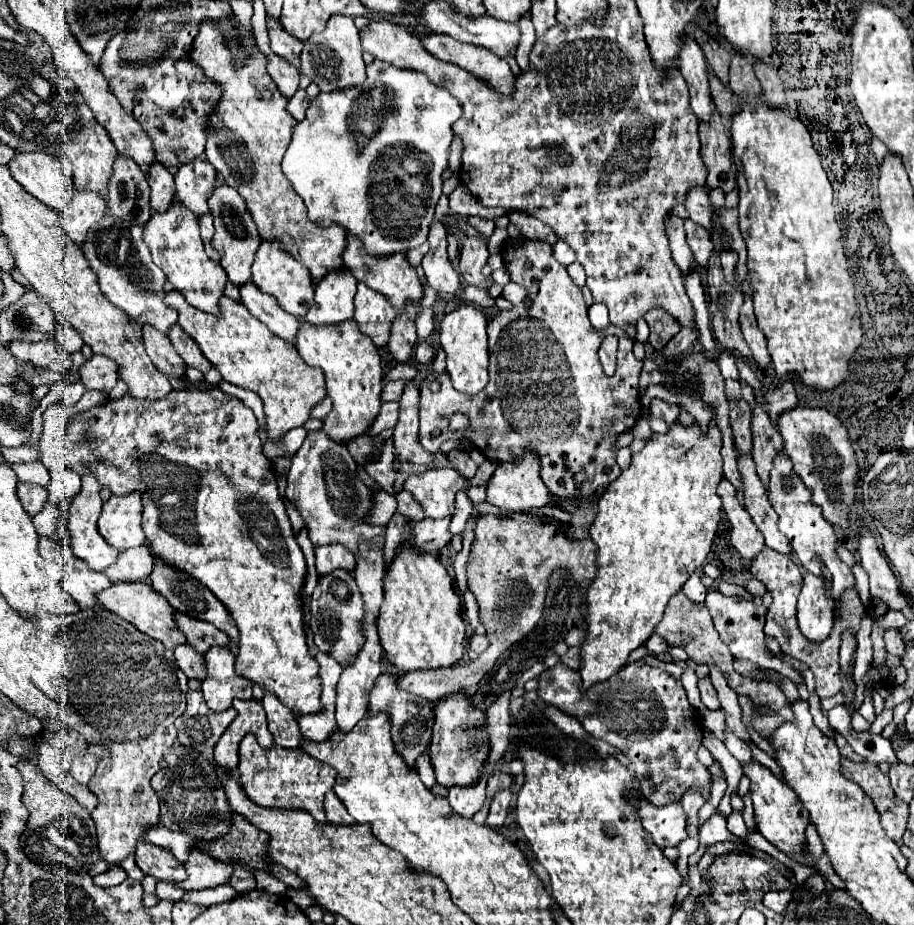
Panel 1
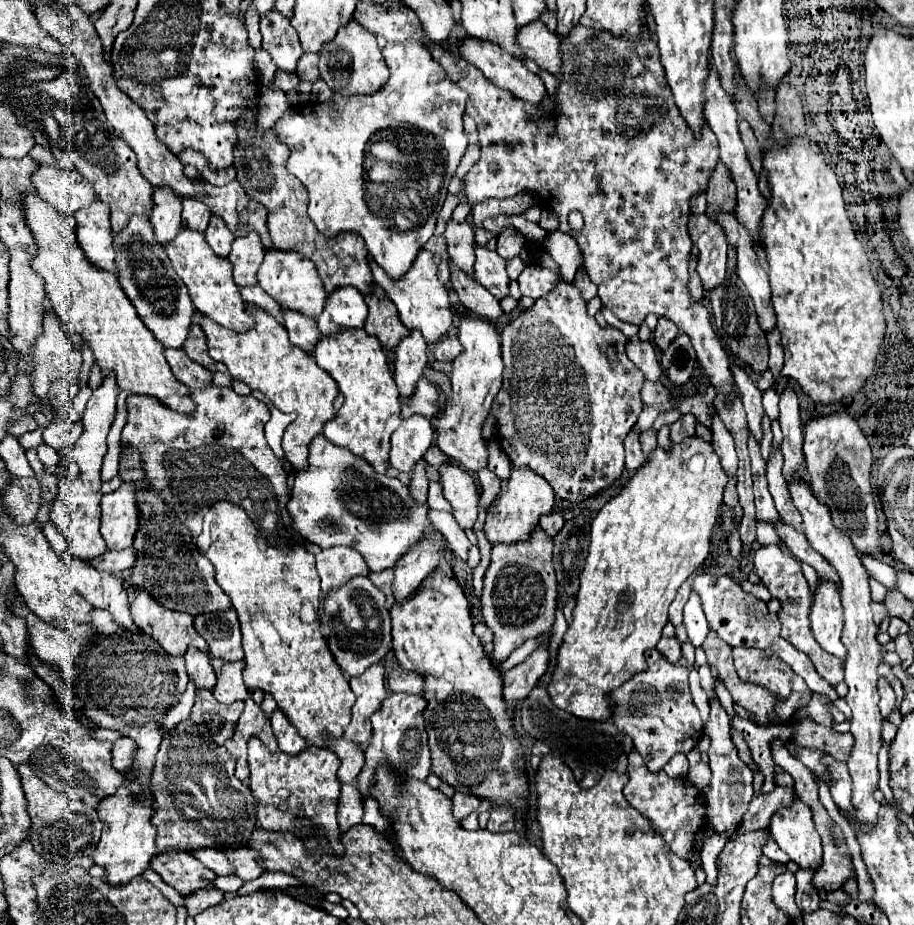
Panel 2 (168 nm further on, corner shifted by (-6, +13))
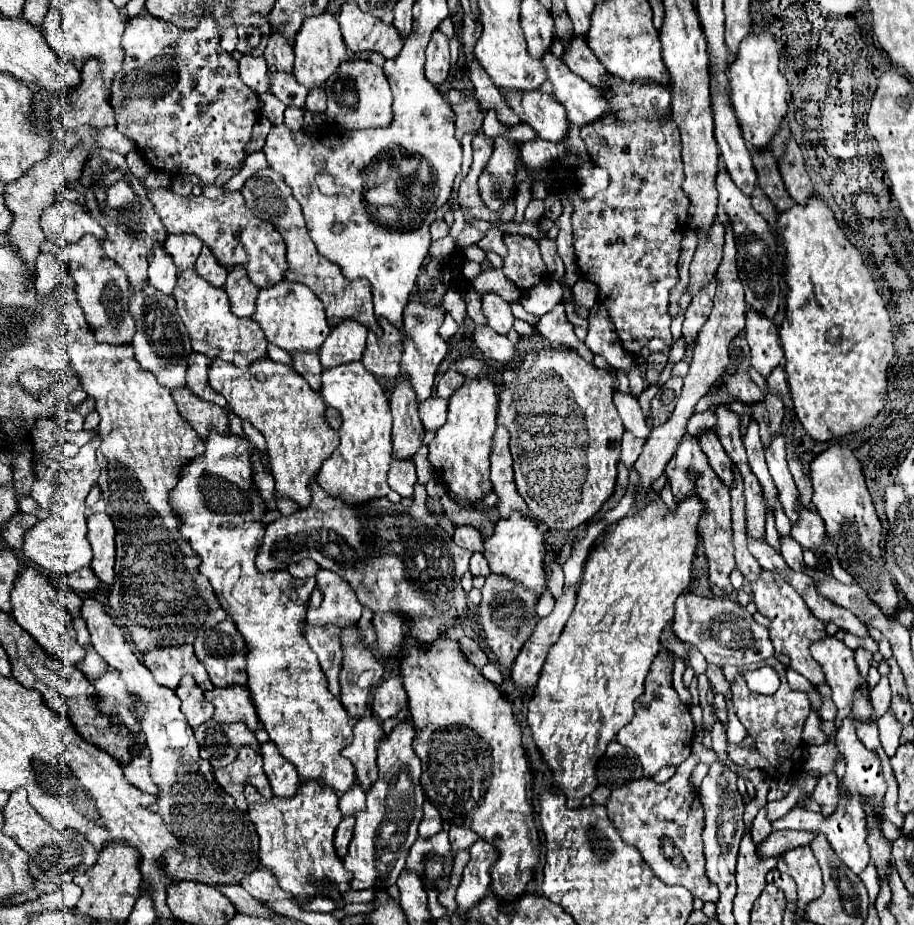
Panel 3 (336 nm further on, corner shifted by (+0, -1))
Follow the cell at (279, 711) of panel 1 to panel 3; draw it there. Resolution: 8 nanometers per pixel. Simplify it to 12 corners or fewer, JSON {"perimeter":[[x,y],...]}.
{"perimeter":[[269,741],[261,745],[275,797],[293,797],[299,775]]}

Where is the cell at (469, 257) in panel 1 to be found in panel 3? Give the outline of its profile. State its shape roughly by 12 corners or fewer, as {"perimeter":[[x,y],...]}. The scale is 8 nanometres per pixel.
{"perimeter":[[495,293],[483,297],[483,313],[489,327],[507,335],[513,313],[505,299]]}

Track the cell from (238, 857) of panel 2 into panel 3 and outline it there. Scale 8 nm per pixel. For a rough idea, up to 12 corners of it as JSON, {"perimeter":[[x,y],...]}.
{"perimeter":[[269,869],[253,871],[241,887],[263,903],[287,899]]}

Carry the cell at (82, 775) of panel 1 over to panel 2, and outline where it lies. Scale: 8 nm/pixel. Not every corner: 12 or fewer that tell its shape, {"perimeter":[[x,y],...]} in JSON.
{"perimeter":[[129,737],[113,743],[113,767],[123,771],[131,765],[135,743]]}

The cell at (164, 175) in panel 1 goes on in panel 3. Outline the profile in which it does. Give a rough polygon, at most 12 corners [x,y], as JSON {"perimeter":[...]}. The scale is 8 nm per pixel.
{"perimeter":[[163,245],[149,255],[149,283],[173,295],[177,267]]}

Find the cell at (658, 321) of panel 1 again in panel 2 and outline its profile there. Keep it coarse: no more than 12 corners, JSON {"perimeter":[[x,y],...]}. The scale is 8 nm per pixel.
{"perimeter":[[659,317],[653,333],[655,345],[665,351],[677,337],[679,327]]}

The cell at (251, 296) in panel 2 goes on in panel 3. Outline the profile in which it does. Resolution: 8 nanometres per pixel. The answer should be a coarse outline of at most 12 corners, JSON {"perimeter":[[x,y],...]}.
{"perimeter":[[269,345],[269,357],[293,369],[291,355],[287,351],[275,351],[279,347]]}

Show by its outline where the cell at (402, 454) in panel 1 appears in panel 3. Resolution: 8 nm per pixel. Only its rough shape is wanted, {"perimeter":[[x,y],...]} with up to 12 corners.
{"perimeter":[[411,459],[391,461],[387,483],[401,497],[411,497],[417,481]]}

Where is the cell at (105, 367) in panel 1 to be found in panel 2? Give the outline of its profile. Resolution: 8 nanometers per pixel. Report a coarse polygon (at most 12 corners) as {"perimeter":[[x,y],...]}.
{"perimeter":[[103,377],[81,417],[83,435],[61,451],[77,479],[61,479],[49,519],[69,553],[107,551],[101,461],[115,419],[117,381]]}

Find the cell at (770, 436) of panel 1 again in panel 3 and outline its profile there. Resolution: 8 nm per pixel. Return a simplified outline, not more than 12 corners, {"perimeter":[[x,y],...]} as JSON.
{"perimeter":[[781,537],[781,555],[793,571],[803,571],[803,547]]}

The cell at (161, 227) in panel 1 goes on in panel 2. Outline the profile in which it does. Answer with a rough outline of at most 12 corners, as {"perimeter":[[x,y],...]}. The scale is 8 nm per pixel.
{"perimeter":[[181,225],[165,245],[197,311],[233,331],[253,319],[231,261]]}

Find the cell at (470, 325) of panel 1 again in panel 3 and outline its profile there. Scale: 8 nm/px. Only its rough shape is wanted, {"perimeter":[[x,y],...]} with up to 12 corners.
{"perimeter":[[465,379],[429,463],[451,497],[491,493],[497,429],[491,379]]}

